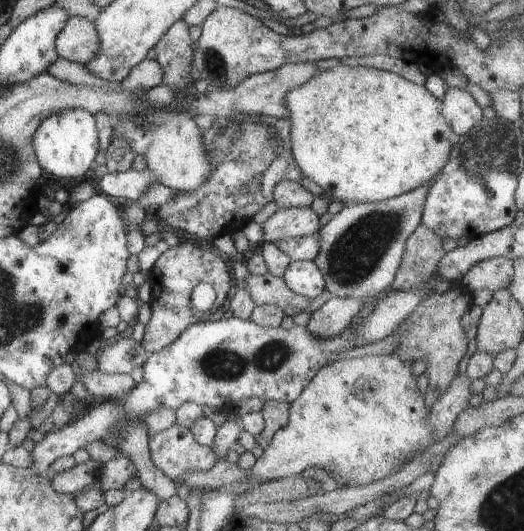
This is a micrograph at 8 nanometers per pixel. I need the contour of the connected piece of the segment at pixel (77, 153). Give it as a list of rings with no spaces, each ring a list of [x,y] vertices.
[[[81,107],[49,115],[41,121],[32,140],[39,166],[47,174],[78,182],[88,177],[87,173],[97,156],[99,144],[95,115]]]

